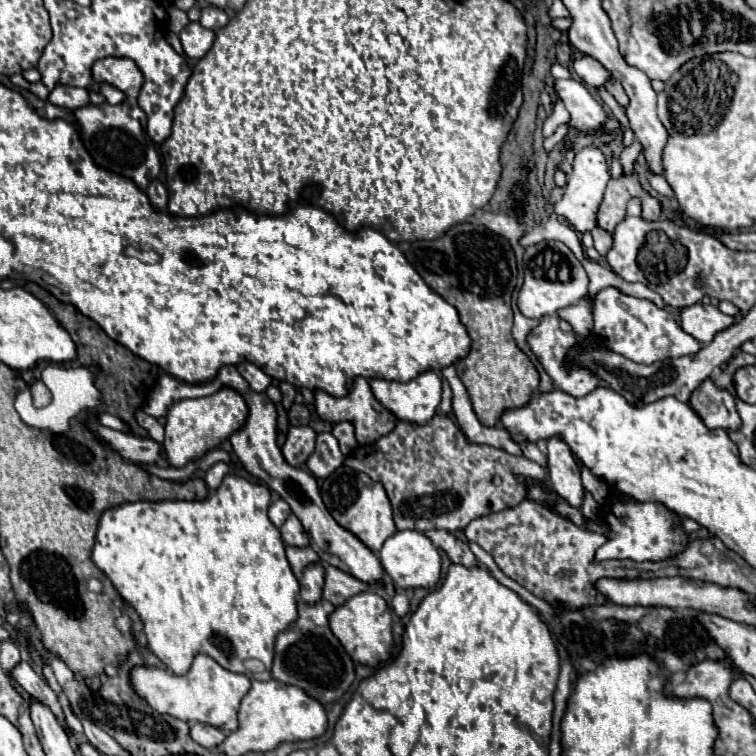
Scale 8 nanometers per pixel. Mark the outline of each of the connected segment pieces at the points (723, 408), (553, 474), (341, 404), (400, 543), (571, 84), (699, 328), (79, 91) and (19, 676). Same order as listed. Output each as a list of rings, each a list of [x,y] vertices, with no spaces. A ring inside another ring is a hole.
[[[707,378],[697,390],[693,390],[689,398],[691,408],[699,414],[703,424],[711,430],[739,430],[741,418],[737,414],[735,396],[729,390],[715,384],[713,378]]]
[[[559,436],[555,440],[547,442],[547,456],[549,456],[549,480],[551,480],[551,490],[571,504],[573,508],[581,508],[583,502],[583,486],[581,486],[581,474],[579,474],[579,464],[571,456],[571,450]]]
[[[355,378],[351,392],[343,398],[333,398],[323,390],[315,390],[315,408],[319,418],[325,422],[331,422],[331,424],[351,422],[355,426],[355,438],[359,444],[371,444],[371,440],[379,440],[379,436],[389,434],[397,424],[397,418],[377,402],[365,378]]]
[[[411,530],[395,532],[391,538],[385,540],[379,552],[379,560],[381,560],[383,570],[391,576],[393,584],[401,590],[435,588],[441,576],[441,556],[437,548],[431,544],[431,540],[421,532],[411,532]]]
[[[555,80],[553,88],[565,108],[571,114],[571,126],[575,126],[581,134],[595,134],[595,126],[607,120],[607,114],[597,98],[593,98],[591,90],[585,88],[579,80]]]
[[[697,302],[693,306],[681,308],[681,328],[701,344],[709,344],[717,332],[729,328],[733,322],[735,318],[723,314],[713,304]]]
[[[59,84],[49,94],[49,102],[55,104],[55,106],[61,106],[61,108],[75,110],[75,108],[81,108],[81,106],[89,104],[89,92],[85,88],[75,88],[75,86]]]
[[[25,660],[19,664],[19,668],[15,668],[13,676],[15,676],[15,680],[19,682],[19,686],[21,686],[23,690],[27,690],[27,692],[33,696],[33,700],[45,704],[45,706],[55,714],[55,718],[57,718],[57,722],[61,724],[61,728],[63,728],[67,734],[71,734],[71,728],[67,726],[65,714],[63,714],[63,710],[61,710],[61,704],[59,704],[55,692],[47,686],[47,682],[45,682]]]

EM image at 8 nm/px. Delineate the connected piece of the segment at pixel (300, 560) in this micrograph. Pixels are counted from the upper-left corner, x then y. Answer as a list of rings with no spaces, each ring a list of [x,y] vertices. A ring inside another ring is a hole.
[[[287,546],[287,560],[293,568],[293,574],[297,578],[303,576],[303,570],[309,566],[309,564],[317,564],[321,562],[321,558],[317,556],[317,552],[311,548],[311,546],[305,546],[305,548],[295,548],[295,546]]]

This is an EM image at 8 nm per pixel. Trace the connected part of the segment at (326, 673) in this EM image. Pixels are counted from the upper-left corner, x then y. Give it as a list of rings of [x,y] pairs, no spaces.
[[[319,600],[313,606],[299,602],[297,610],[299,610],[297,622],[277,636],[273,678],[303,688],[321,704],[331,704],[337,698],[341,698],[343,692],[351,686],[355,670],[353,660],[343,652],[343,646],[339,644],[339,640],[335,640],[333,632],[329,630],[329,614],[335,610],[335,606],[327,600]]]

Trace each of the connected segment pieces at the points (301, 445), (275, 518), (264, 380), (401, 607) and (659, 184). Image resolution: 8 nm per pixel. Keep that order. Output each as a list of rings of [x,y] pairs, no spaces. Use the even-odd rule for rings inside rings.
[[[291,426],[283,444],[283,456],[291,466],[303,466],[315,448],[315,430],[311,426]]]
[[[275,500],[271,506],[269,506],[269,518],[271,518],[271,522],[275,524],[275,526],[281,526],[285,520],[287,520],[287,516],[291,514],[291,508],[289,508],[289,504],[285,502],[285,500]]]
[[[243,362],[237,368],[239,368],[239,374],[251,384],[251,390],[255,390],[255,392],[265,392],[267,386],[271,384],[271,378],[261,368],[257,368],[255,364]]]
[[[397,592],[393,596],[393,602],[391,604],[393,604],[393,610],[395,610],[397,616],[405,616],[409,612],[409,598],[403,592]]]
[[[649,176],[649,184],[651,184],[651,188],[655,188],[659,194],[663,194],[663,196],[667,196],[667,198],[673,198],[673,190],[671,190],[671,186],[667,184],[667,180],[665,180],[663,176]]]

